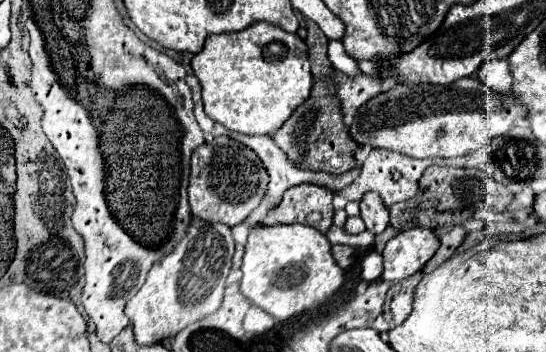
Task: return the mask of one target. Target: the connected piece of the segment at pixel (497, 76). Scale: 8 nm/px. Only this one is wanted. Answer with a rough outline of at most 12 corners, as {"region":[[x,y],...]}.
{"region":[[486,60],[480,78],[496,92],[508,92],[512,74],[504,60]]}

